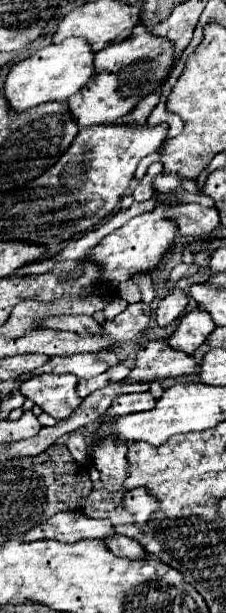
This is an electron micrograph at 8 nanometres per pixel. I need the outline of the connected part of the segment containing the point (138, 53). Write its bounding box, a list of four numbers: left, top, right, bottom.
[65,23,173,127]

